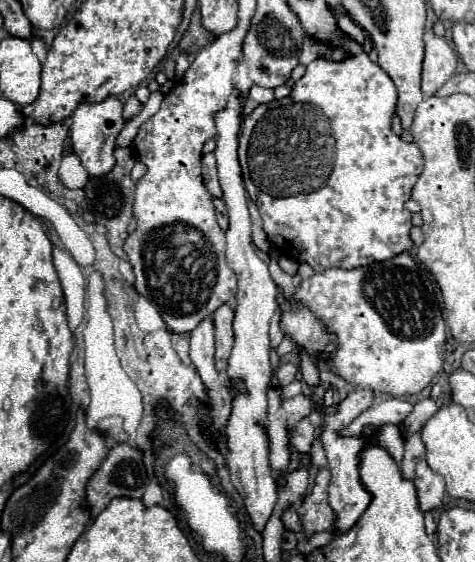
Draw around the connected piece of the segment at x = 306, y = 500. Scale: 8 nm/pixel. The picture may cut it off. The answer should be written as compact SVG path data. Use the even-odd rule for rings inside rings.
M322 468L314 480L314 488L310 490L308 496L302 498L298 514L306 536L314 532L332 530L334 512L328 506L328 482L330 482L330 472Z

